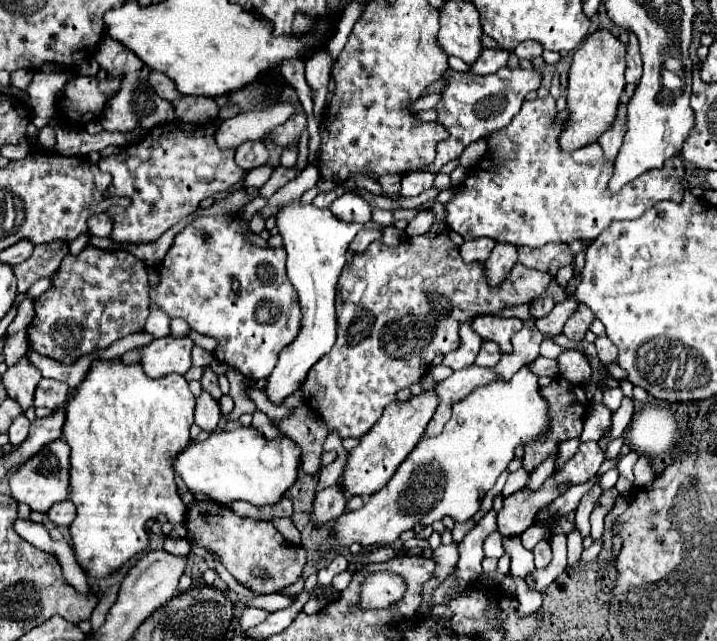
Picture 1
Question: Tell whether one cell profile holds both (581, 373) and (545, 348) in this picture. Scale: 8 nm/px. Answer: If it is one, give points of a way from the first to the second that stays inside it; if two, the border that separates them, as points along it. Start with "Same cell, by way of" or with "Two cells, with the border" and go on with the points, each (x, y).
Two cells, with the border (556, 360), (560, 356), (560, 353), (563, 353), (565, 350)

